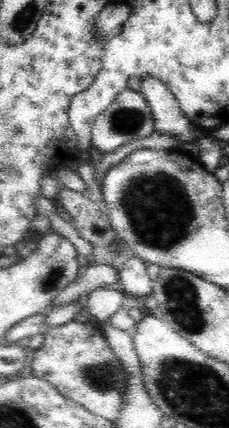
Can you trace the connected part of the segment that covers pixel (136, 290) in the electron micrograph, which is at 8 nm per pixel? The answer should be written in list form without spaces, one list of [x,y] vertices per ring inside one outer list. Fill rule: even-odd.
[[[127,254],[124,265],[118,272],[119,288],[129,296],[142,296],[152,293],[153,281],[146,272],[147,262],[139,257]]]

